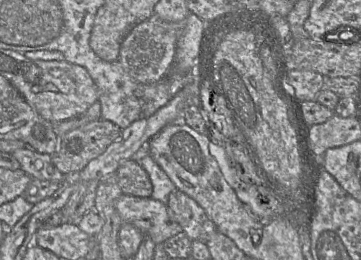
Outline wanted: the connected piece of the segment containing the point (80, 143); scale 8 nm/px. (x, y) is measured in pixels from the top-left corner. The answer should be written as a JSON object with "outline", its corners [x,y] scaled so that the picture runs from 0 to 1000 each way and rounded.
{"outline":[[[277,458],[158,523],[158,565],[141,596],[147,635],[183,673],[227,654],[330,531],[335,496],[307,465]]]}

